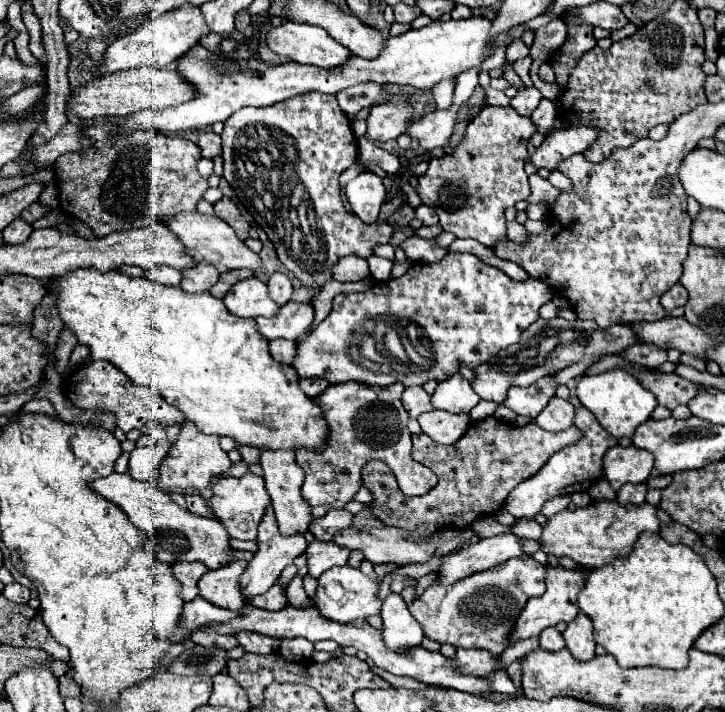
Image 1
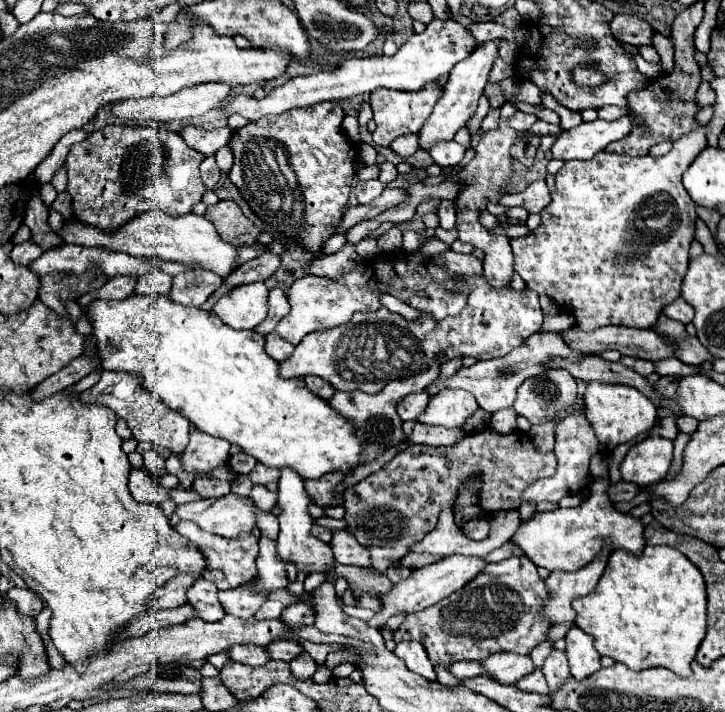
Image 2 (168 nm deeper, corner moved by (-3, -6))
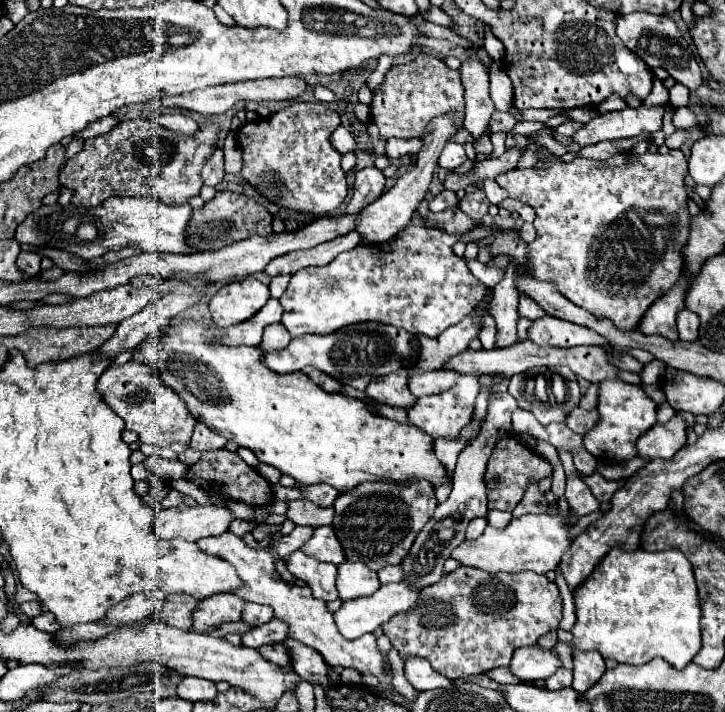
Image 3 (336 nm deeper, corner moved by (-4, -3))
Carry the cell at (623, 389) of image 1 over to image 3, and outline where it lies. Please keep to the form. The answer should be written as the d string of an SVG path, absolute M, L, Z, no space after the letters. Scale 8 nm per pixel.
M618 378L602 382L598 396L598 412L600 422L590 430L590 434L584 436L584 448L600 460L626 462L638 456L636 440L656 424L656 404L644 394L642 386L628 384Z

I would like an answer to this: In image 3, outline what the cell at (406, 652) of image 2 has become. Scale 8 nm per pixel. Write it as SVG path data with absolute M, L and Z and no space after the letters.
M408 658L406 664L404 664L404 670L406 670L406 678L408 682L418 690L418 692L424 692L424 690L434 690L434 688L448 688L452 686L452 680L438 674L436 670L432 670L432 666L422 660L422 658Z

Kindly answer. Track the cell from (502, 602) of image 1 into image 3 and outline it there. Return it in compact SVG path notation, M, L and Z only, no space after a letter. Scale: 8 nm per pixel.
M458 566L454 572L444 574L440 582L424 588L422 598L418 598L418 606L414 606L414 610L408 610L406 614L396 614L394 618L390 618L390 622L382 624L382 632L390 638L402 660L410 656L420 656L428 660L436 672L448 676L450 680L456 680L472 674L484 674L498 666L508 666L514 650L522 646L532 646L542 634L558 630L560 618L562 598L558 586L546 576L534 572L490 574L478 568Z

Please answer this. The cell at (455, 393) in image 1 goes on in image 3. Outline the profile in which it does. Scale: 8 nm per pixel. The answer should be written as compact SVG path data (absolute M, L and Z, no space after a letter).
M462 376L462 378L458 378L458 382L450 390L444 390L442 394L418 398L418 402L414 402L414 406L408 410L408 420L414 426L418 426L420 430L424 430L426 434L430 434L434 440L438 440L438 438L458 440L460 430L466 424L470 424L474 418L474 404L476 404L478 392L480 392L478 378Z

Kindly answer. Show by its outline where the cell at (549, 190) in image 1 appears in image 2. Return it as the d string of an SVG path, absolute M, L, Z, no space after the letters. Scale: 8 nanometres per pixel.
M533 181L525 191L521 193L509 193L507 197L501 197L501 205L505 207L525 207L529 213L541 213L545 209L545 205L549 205L551 193L547 189L547 183L541 181Z

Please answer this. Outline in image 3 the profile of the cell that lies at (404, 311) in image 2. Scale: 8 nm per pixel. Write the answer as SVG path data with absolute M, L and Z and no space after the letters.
M464 318L462 322L450 326L438 338L418 336L422 346L422 358L418 366L410 368L408 374L422 374L430 370L438 370L450 356L456 356L468 348L468 344L480 334L480 326L472 318Z

